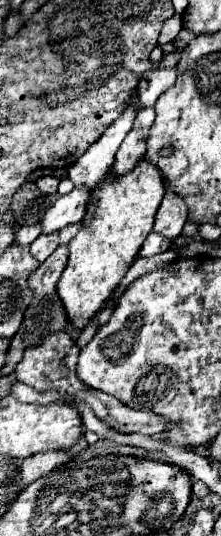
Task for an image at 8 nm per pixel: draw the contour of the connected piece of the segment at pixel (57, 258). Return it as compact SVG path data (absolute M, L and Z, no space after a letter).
M60 245L30 277L28 277L28 287L32 289L32 303L30 307L26 309L24 313L24 347L36 347L40 345L40 341L44 341L46 335L50 333L56 333L56 331L70 331L72 325L68 321L68 315L66 315L66 309L56 293L56 283L58 283L58 277L62 275L64 267L66 267L66 259L68 259L68 247L66 245Z

